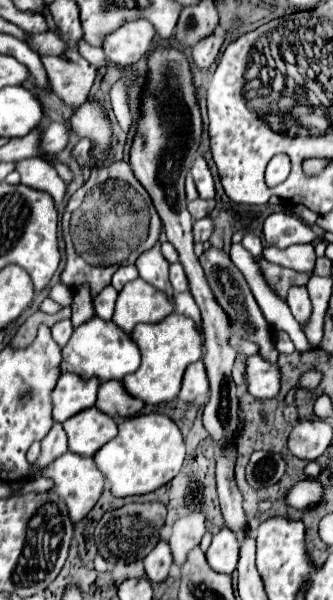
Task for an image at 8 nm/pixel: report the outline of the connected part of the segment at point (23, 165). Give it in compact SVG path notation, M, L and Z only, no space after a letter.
M42 158L18 160L16 172L22 176L22 184L36 188L36 190L42 190L42 192L48 192L56 204L62 202L66 184L60 180L58 172L48 162L44 162Z

